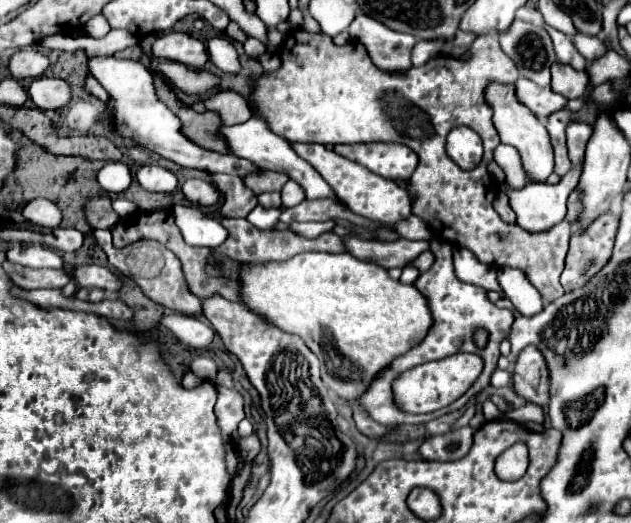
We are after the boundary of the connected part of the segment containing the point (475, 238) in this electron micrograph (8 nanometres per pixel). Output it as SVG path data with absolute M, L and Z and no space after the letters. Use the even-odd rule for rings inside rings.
M295 29L295 31L291 31L291 33L287 35L285 43L283 43L281 49L279 49L279 59L281 59L281 67L279 67L277 71L273 71L273 73L263 73L263 75L255 81L255 87L253 87L253 93L251 93L251 97L253 97L253 115L261 115L261 119L267 121L269 129L271 129L275 135L281 135L281 137L287 139L289 143L321 143L321 145L327 145L327 143L329 143L329 145L337 145L337 143L369 143L369 141L405 143L407 147L411 147L411 149L419 155L419 167L415 169L415 175L411 177L409 189L407 189L409 195L411 195L411 199L413 199L413 213L415 213L415 215L419 215L421 219L425 219L425 221L431 225L431 229L433 229L435 233L439 233L439 237L447 239L449 243L457 243L457 245L467 247L469 251L473 251L481 263L493 265L493 267L517 267L517 269L525 271L529 283L533 283L533 287L541 293L541 297L543 297L545 303L551 303L551 301L555 301L557 297L561 297L561 295L565 293L563 287L559 285L559 275L561 275L561 271L563 271L565 255L567 255L567 249L569 249L569 237L571 237L571 225L569 225L569 221L561 221L549 230L541 231L541 233L529 233L529 231L525 231L523 227L517 227L517 223L505 223L493 208L493 201L497 192L495 187L489 187L487 163L493 159L493 149L499 145L499 139L497 139L497 131L495 131L495 127L493 127L493 123L491 123L493 109L489 107L489 103L487 103L487 99L485 99L485 89L489 87L489 83L505 83L505 85L509 85L509 83L515 83L517 77L519 77L513 59L509 59L509 57L501 51L501 45L499 45L499 41L497 41L495 35L483 35L483 37L475 39L475 41L473 41L473 51L471 51L471 57L469 57L469 59L435 57L435 59L427 61L423 67L411 67L403 77L391 77L389 73L379 71L379 69L371 63L369 55L367 55L367 49L365 49L361 43L357 43L357 41L351 41L351 43L347 43L347 45L335 45L333 39L331 39L329 35L325 35L325 33L309 33L309 31L303 31L303 29ZM393 93L395 93L395 119L393 119L393 105L391 105L391 95L393 95ZM457 125L465 125L465 127L473 129L473 131L483 139L483 149L485 149L485 153L483 153L481 163L479 163L473 171L463 171L463 169L459 169L459 167L453 163L453 159L445 153L445 139L447 139L449 131L451 131L453 127L457 127Z

